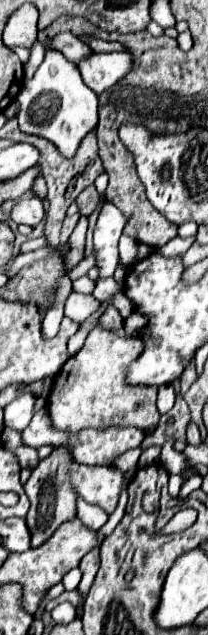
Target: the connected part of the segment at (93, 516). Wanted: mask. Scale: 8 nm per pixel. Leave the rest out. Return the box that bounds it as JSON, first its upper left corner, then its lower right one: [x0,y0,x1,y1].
[77,497,108,529]

